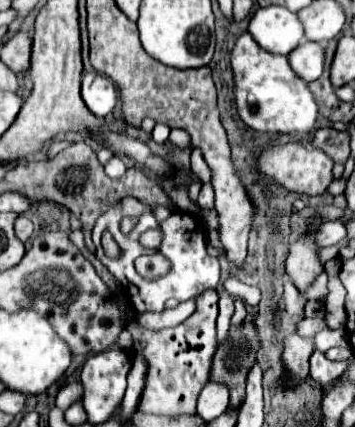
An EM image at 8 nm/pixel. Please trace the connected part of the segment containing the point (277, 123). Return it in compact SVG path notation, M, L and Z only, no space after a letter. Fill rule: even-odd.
M239 37L233 53L231 67L235 73L235 97L239 117L253 129L265 133L307 135L315 129L319 107L307 83L289 67L289 59L267 53L253 37Z

